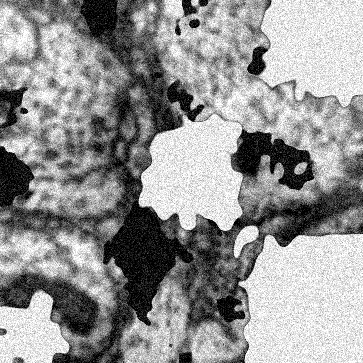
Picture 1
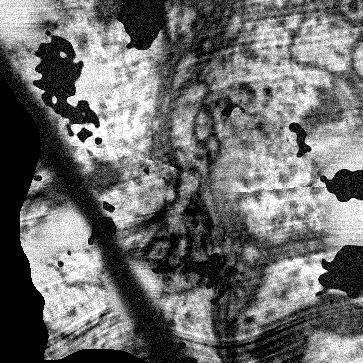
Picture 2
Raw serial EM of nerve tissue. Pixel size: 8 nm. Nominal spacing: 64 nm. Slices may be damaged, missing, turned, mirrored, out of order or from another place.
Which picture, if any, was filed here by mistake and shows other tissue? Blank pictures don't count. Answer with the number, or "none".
none

